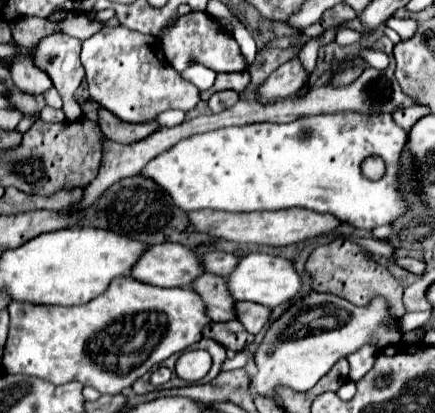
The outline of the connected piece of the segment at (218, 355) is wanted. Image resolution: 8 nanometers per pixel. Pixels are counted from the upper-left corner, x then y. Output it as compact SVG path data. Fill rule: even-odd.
M200 339L194 345L190 345L186 351L192 351L192 349L206 349L212 355L212 367L208 374L199 382L208 383L212 381L220 373L220 365L226 359L226 349L218 341L214 341L214 339Z

